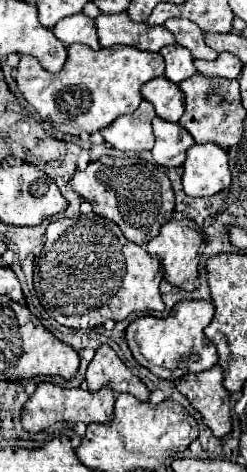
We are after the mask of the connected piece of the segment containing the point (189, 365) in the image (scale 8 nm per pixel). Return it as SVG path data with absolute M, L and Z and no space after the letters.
M202 299L180 301L174 305L172 315L166 319L158 319L152 315L144 315L134 319L126 329L126 341L134 355L134 359L150 369L156 377L178 381L188 373L200 373L216 365L216 347L204 335L204 327L210 325L214 317L214 305Z

